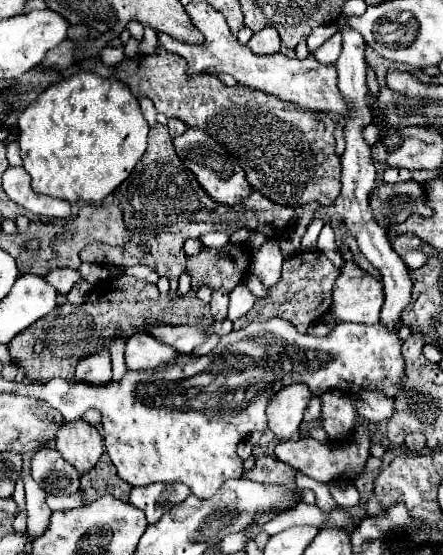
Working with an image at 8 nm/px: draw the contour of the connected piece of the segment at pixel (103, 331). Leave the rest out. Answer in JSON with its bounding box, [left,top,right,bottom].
[7,275,215,383]

